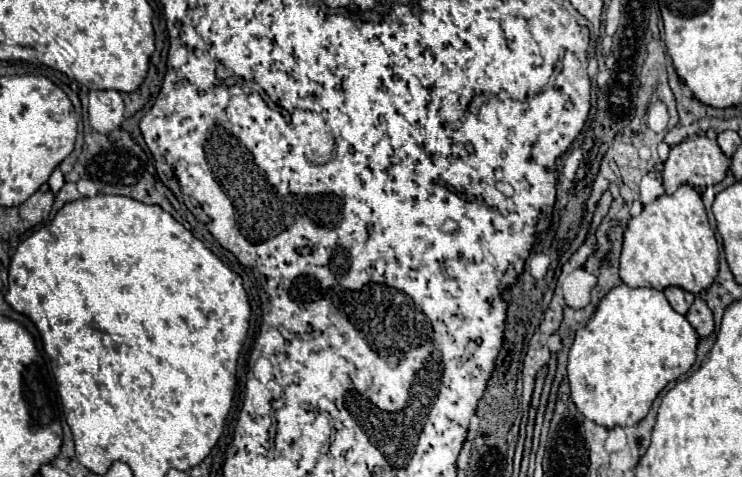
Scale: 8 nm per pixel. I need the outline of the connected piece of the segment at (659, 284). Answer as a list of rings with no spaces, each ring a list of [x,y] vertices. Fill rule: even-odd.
[[[682,184],[674,194],[656,198],[644,206],[640,216],[628,220],[620,256],[620,278],[624,284],[656,290],[680,286],[692,294],[700,294],[714,282],[716,274],[718,244],[708,224],[702,198],[692,186]]]

